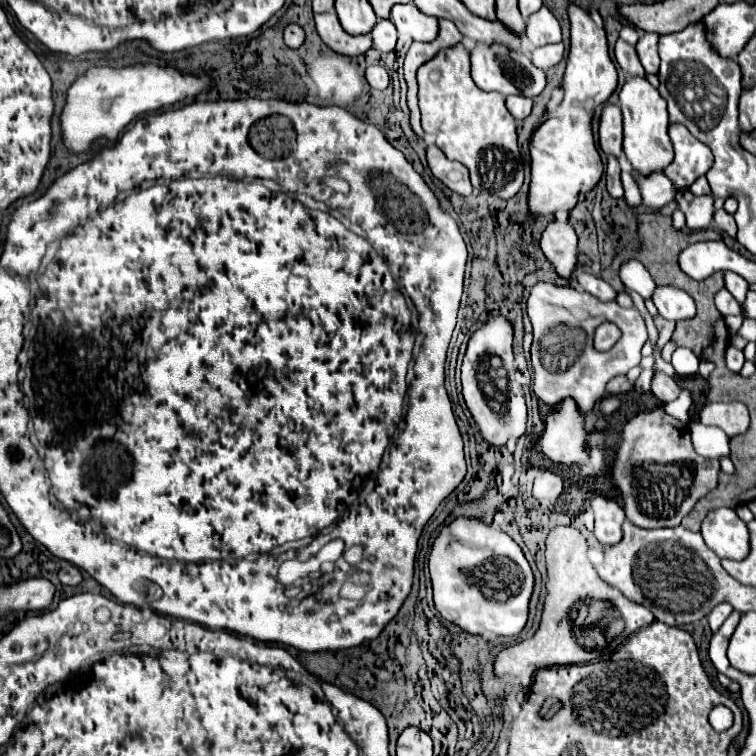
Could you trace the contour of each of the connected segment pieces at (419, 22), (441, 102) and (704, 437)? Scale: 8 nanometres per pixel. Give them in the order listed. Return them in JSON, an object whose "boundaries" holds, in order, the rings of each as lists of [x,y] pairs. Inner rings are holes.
{"boundaries":[[[[414,3],[394,5],[390,21],[396,25],[398,33],[412,37],[414,41],[434,41],[438,37],[438,19],[424,15]]],[[[456,45],[450,49],[444,49],[438,53],[436,59],[430,59],[426,65],[418,69],[418,99],[420,99],[420,111],[422,111],[422,129],[428,135],[436,137],[436,145],[446,153],[448,159],[460,161],[470,171],[472,187],[478,191],[488,191],[500,199],[514,197],[524,181],[524,169],[522,169],[522,157],[516,141],[516,121],[510,115],[510,111],[504,105],[504,95],[500,93],[486,93],[482,89],[476,89],[476,83],[470,77],[470,53],[464,49],[464,45]]],[[[692,421],[688,425],[688,429],[690,429],[690,435],[692,435],[694,449],[700,455],[714,457],[714,459],[728,455],[728,437],[720,429],[706,427],[700,421]]]]}

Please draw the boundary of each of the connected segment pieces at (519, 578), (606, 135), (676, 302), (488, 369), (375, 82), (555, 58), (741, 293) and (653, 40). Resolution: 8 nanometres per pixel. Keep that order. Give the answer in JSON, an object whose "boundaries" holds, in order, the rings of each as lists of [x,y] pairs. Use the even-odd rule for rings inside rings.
{"boundaries":[[[[456,517],[436,537],[428,565],[434,587],[434,607],[446,621],[474,635],[484,635],[484,633],[518,635],[526,625],[528,601],[534,589],[534,577],[522,549],[504,531],[498,531],[496,527],[484,523],[480,517]]],[[[606,105],[600,115],[600,149],[606,155],[622,155],[622,113],[618,105]]],[[[672,285],[656,287],[652,301],[658,309],[658,315],[668,321],[684,321],[696,315],[694,299],[684,289],[678,289]]],[[[504,315],[488,317],[488,321],[474,331],[462,363],[462,395],[482,433],[492,445],[504,445],[510,437],[520,437],[526,429],[526,401],[524,389],[516,381],[514,365],[514,329]]],[[[374,65],[374,67],[368,67],[366,69],[366,81],[370,83],[372,89],[386,89],[390,77],[388,77],[388,73],[386,73],[384,67]]],[[[556,43],[556,45],[544,45],[544,47],[538,47],[532,51],[532,63],[538,67],[538,69],[550,69],[554,65],[560,63],[562,59],[562,51],[564,51],[564,45],[562,43]]],[[[732,271],[724,273],[724,287],[736,297],[738,303],[742,303],[744,297],[746,297],[746,293],[748,293],[748,283],[740,275],[736,275]]],[[[644,33],[640,37],[640,41],[636,43],[636,51],[638,51],[640,63],[642,63],[646,73],[658,73],[660,57],[658,57],[658,51],[656,51],[656,43],[658,43],[656,33]]]]}

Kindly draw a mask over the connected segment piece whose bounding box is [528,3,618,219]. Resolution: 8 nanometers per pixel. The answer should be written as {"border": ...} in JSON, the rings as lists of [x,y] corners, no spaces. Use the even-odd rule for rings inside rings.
{"border":[[[570,3],[568,17],[572,25],[572,43],[568,55],[568,67],[564,73],[564,99],[548,119],[536,129],[530,141],[532,157],[532,181],[528,189],[530,217],[542,217],[558,211],[572,211],[578,203],[580,193],[588,193],[602,177],[602,161],[594,147],[592,137],[592,115],[618,85],[616,67],[608,55],[606,31],[594,25],[588,11]]]}

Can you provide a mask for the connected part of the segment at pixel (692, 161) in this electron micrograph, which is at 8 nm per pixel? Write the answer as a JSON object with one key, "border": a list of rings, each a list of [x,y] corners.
{"border":[[[670,123],[668,127],[672,145],[674,145],[674,161],[664,169],[664,175],[674,183],[678,191],[688,189],[698,177],[706,175],[712,167],[712,151],[696,141],[692,133],[680,123]]]}

